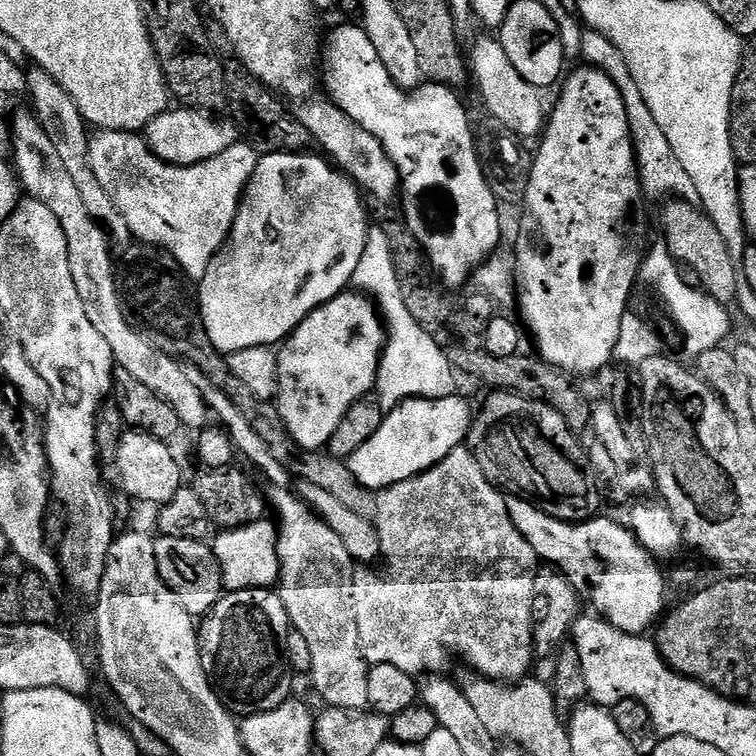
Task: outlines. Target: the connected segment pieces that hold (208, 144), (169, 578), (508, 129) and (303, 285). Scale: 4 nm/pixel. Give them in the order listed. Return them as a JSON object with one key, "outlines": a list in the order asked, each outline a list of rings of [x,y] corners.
{"outlines":[[[[176,106],[171,110],[162,113],[158,118],[154,118],[150,123],[148,123],[146,129],[146,139],[148,142],[148,149],[158,157],[160,160],[165,160],[167,164],[177,164],[178,166],[194,166],[198,162],[206,162],[210,158],[214,158],[215,156],[220,156],[222,154],[222,150],[230,150],[230,146],[234,146],[238,143],[238,129],[235,124],[229,122],[227,119],[224,120],[216,120],[220,118],[213,118],[209,113],[203,110],[197,110],[195,108],[190,108],[187,106]]],[[[157,535],[155,541],[154,558],[158,562],[158,574],[162,582],[172,591],[174,598],[182,602],[182,610],[194,618],[207,616],[226,592],[215,551],[203,540]]],[[[484,36],[472,48],[472,56],[470,52],[470,74],[474,79],[474,84],[480,87],[480,96],[484,99],[484,104],[488,107],[488,112],[504,127],[505,133],[511,134],[513,137],[533,136],[533,138],[541,135],[542,129],[546,124],[546,115],[544,116],[544,104],[540,101],[541,93],[534,86],[530,86],[530,82],[526,82],[522,78],[522,74],[518,74],[518,70],[514,70],[514,66],[510,66],[510,58],[506,58],[506,50],[502,50],[499,39]]],[[[279,152],[269,156],[261,155],[256,162],[256,169],[244,194],[240,197],[240,205],[232,223],[232,232],[224,241],[223,248],[216,253],[210,262],[206,274],[198,281],[198,299],[200,301],[200,317],[206,326],[206,334],[210,334],[210,342],[221,352],[227,354],[238,350],[250,350],[254,346],[276,346],[288,339],[292,331],[308,317],[315,308],[320,308],[334,297],[341,295],[352,284],[352,275],[358,268],[358,258],[362,258],[362,250],[366,246],[370,217],[365,208],[365,197],[351,176],[340,168],[333,166],[323,155],[308,156],[304,152]]]]}

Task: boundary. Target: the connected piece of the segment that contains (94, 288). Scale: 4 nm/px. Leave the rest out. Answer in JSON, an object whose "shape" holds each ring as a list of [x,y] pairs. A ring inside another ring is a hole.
{"shape":[[[31,111],[18,112],[10,120],[10,160],[23,191],[31,199],[42,202],[42,206],[46,206],[46,210],[50,210],[50,214],[58,218],[66,234],[70,274],[74,278],[78,298],[82,298],[86,318],[90,318],[94,330],[98,330],[98,334],[102,334],[102,339],[110,345],[112,359],[119,371],[131,374],[137,382],[142,382],[142,386],[154,390],[154,394],[158,394],[158,398],[162,398],[162,402],[166,402],[174,410],[174,414],[178,414],[185,429],[203,429],[209,423],[208,404],[204,401],[203,394],[196,389],[195,382],[188,377],[189,369],[181,361],[146,342],[143,331],[134,326],[126,315],[126,305],[118,287],[118,268],[114,263],[108,235],[101,230],[98,222],[94,222],[94,218],[90,218],[82,197],[78,195],[78,186],[74,186],[74,178],[70,178],[70,173],[55,146],[50,143],[46,130],[42,130]]]}

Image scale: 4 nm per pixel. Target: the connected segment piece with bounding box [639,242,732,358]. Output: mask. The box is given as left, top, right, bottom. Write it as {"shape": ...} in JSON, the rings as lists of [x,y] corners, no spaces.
{"shape":[[[657,242],[649,247],[644,253],[643,260],[640,261],[639,279],[642,284],[656,291],[656,296],[668,307],[668,312],[672,315],[674,323],[680,327],[680,332],[684,335],[684,348],[692,358],[701,356],[706,350],[714,350],[725,343],[732,324],[728,321],[729,309],[725,305],[719,304],[714,297],[699,287],[690,285],[684,281],[685,273],[681,265],[668,252],[667,244]]]}

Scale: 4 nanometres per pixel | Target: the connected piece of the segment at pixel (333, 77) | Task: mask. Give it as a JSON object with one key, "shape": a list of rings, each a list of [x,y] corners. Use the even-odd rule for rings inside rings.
{"shape":[[[344,24],[332,33],[327,33],[322,44],[322,88],[325,88],[327,99],[338,105],[347,116],[378,138],[392,159],[392,167],[398,173],[398,188],[404,192],[404,212],[402,219],[413,231],[427,267],[436,271],[445,289],[460,288],[469,283],[476,269],[501,244],[500,212],[496,209],[498,197],[492,191],[485,173],[481,157],[476,156],[476,140],[472,137],[472,124],[468,121],[468,112],[453,89],[444,84],[431,82],[421,83],[411,92],[399,88],[386,74],[386,66],[378,58],[378,50],[370,43],[370,38],[363,27]]]}

